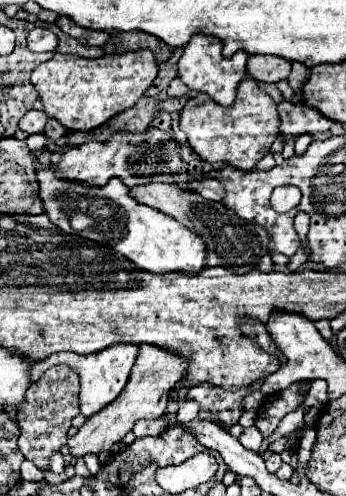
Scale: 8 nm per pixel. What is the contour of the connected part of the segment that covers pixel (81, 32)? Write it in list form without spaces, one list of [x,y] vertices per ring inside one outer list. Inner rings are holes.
[[[59,17],[57,19],[57,25],[71,37],[75,37],[79,43],[83,45],[95,45],[95,47],[101,47],[105,45],[105,41],[109,39],[109,33],[103,33],[103,31],[87,31],[75,23],[71,23],[67,17]]]

